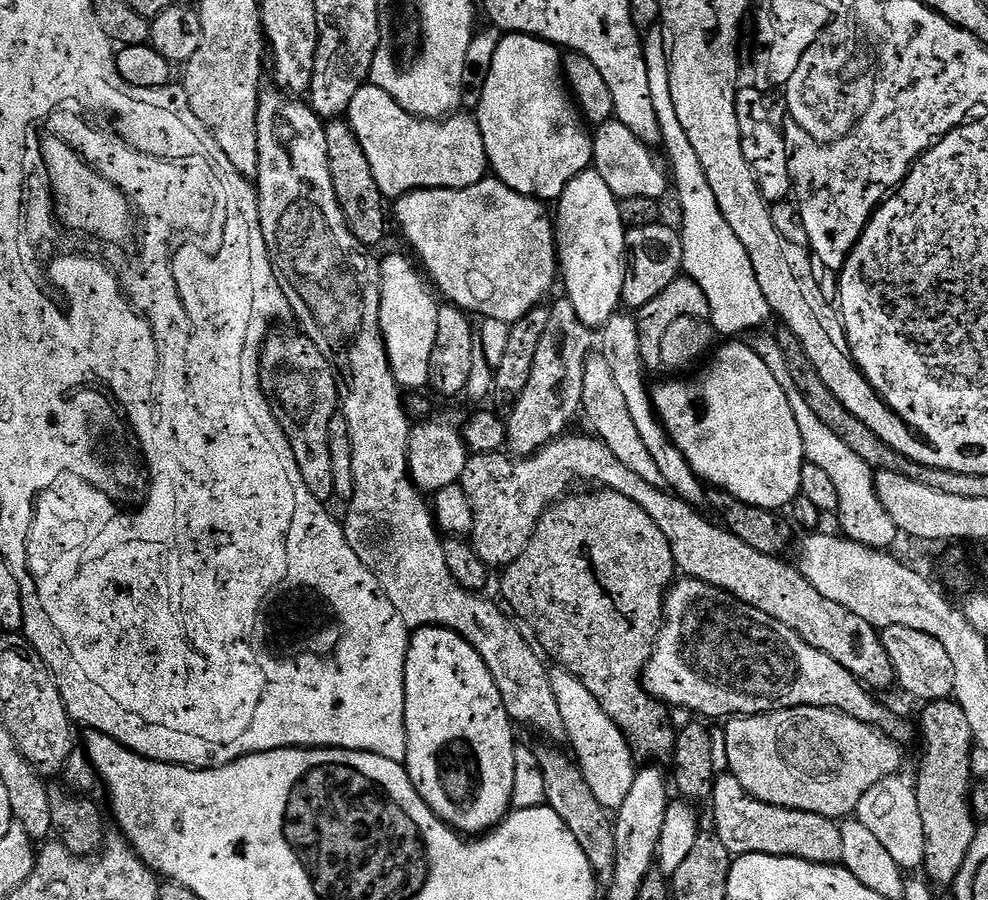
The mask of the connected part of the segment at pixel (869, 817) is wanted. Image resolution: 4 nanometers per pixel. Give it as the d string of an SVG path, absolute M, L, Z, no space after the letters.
M897 774L882 778L866 794L862 794L862 802L858 802L855 819L866 826L866 830L874 833L874 838L882 842L882 846L898 862L898 866L905 870L923 869L924 855L926 854L926 838L922 834L922 817L918 810L916 789L911 783L903 780L903 775Z

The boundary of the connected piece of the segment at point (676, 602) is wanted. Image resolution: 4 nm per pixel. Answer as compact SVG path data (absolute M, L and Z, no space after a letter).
M680 578L668 589L664 597L664 618L660 633L652 651L650 662L644 668L642 687L645 692L665 706L689 708L697 717L761 716L787 708L814 706L833 708L835 712L858 718L858 722L880 729L886 736L897 742L904 742L908 736L908 724L899 720L884 704L875 700L873 693L856 679L846 666L834 662L830 654L814 650L790 626L774 622L770 614L762 614L749 604L736 601L729 592L710 586L701 580Z

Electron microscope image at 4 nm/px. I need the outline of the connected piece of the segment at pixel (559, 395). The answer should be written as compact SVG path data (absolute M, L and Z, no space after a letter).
M560 298L557 304L551 305L546 334L542 334L542 342L538 342L538 351L534 354L530 382L526 382L526 390L516 397L511 405L512 413L506 416L506 448L513 457L533 456L551 440L558 440L569 431L568 423L582 408L582 378L588 357L594 352L592 336L590 329L579 321L569 300Z

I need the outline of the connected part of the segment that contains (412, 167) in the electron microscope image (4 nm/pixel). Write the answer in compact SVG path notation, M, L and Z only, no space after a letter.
M366 83L354 94L346 119L360 143L362 154L366 154L366 162L370 162L378 190L389 201L395 202L407 192L427 188L462 190L489 175L486 146L475 115L453 114L443 120L422 120L402 110L386 90Z

